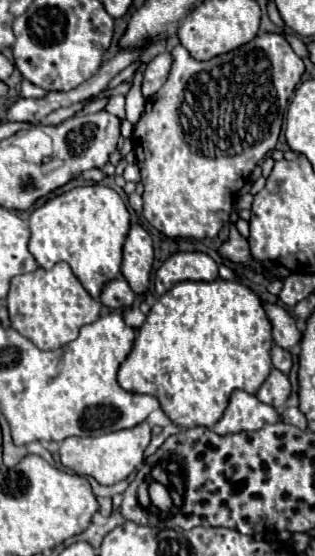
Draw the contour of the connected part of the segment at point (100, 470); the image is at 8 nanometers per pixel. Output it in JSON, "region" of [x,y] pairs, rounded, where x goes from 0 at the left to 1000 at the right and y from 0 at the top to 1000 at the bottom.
{"region":[[[448,759],[422,770],[346,777],[302,788],[206,788],[187,802],[194,835],[219,845],[232,845],[251,856],[295,856],[314,871],[365,871],[378,863],[397,863],[448,831],[454,831],[454,809],[467,806],[479,791],[479,766],[467,759]]]}

